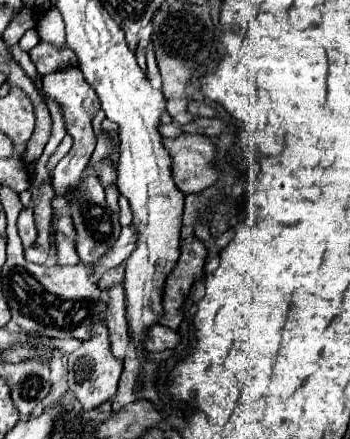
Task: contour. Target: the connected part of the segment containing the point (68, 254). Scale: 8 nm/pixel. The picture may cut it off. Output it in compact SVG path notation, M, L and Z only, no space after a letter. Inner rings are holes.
M59 218L57 222L57 264L63 264L63 266L79 264L75 240L77 240L77 232L73 228L73 220Z

